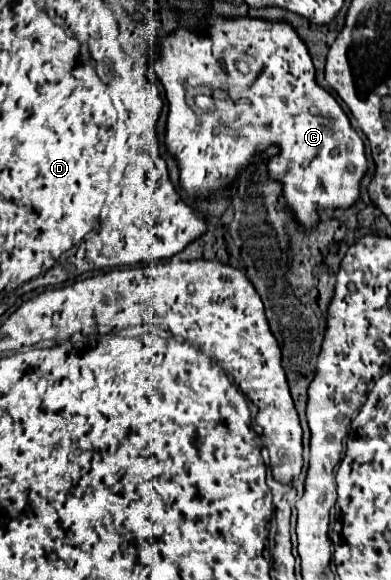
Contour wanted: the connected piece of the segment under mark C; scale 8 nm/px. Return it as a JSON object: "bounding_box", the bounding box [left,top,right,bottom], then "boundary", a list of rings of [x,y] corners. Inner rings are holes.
{"bounding_box":[152,18,366,228],"boundary":[[[212,18],[212,22],[208,22],[212,28],[210,28],[210,36],[198,36],[194,32],[188,32],[188,30],[176,30],[172,36],[164,38],[164,42],[160,44],[160,58],[152,64],[154,72],[158,74],[164,90],[166,90],[166,98],[168,98],[168,104],[170,104],[170,112],[168,112],[168,126],[166,126],[166,146],[170,150],[170,154],[176,158],[178,166],[180,166],[180,184],[182,188],[186,188],[188,194],[194,194],[194,196],[206,196],[214,190],[224,190],[228,188],[236,178],[238,178],[238,170],[242,170],[244,166],[250,164],[250,160],[256,156],[256,152],[262,152],[266,150],[268,146],[276,144],[280,148],[280,154],[274,156],[270,162],[268,162],[268,170],[270,170],[270,176],[276,178],[278,182],[284,184],[284,198],[288,202],[288,208],[294,212],[294,216],[298,218],[298,222],[306,228],[314,226],[318,222],[318,212],[316,208],[348,208],[356,202],[358,194],[360,194],[360,180],[366,172],[366,154],[364,154],[364,142],[362,138],[356,134],[356,130],[350,126],[350,120],[348,116],[344,114],[344,110],[340,108],[340,104],[334,100],[334,96],[320,88],[316,84],[316,78],[314,78],[314,64],[312,64],[312,58],[308,54],[308,48],[306,44],[300,40],[300,36],[294,32],[294,28],[286,22],[266,22],[266,20],[256,20],[256,18]],[[204,88],[208,88],[210,92],[214,90],[220,90],[220,92],[226,92],[230,98],[236,98],[236,100],[244,100],[244,112],[234,118],[234,120],[224,120],[224,124],[216,122],[216,118],[212,116],[202,116],[202,114],[196,114],[188,104],[188,92],[202,92]]]}

